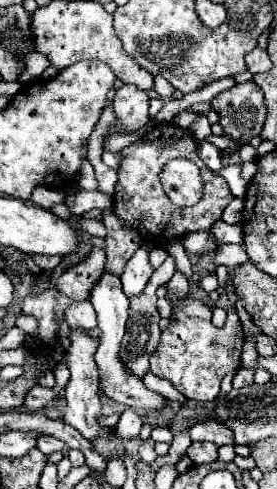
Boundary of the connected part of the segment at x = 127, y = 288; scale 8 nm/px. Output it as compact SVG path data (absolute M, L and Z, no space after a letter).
M138 249L130 257L130 261L126 263L124 275L120 277L124 293L128 297L138 295L140 291L144 291L146 283L150 281L150 277L152 277L152 267L150 267L150 261L148 261L148 253L144 249Z

